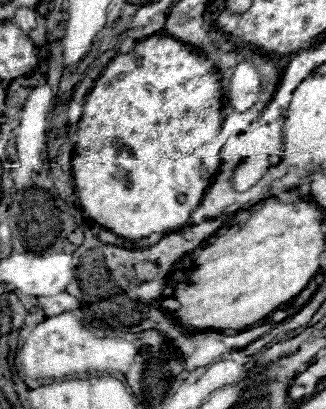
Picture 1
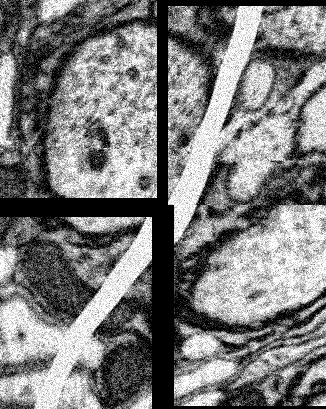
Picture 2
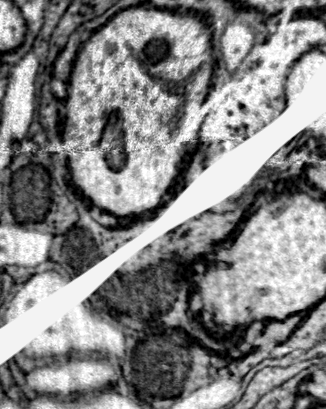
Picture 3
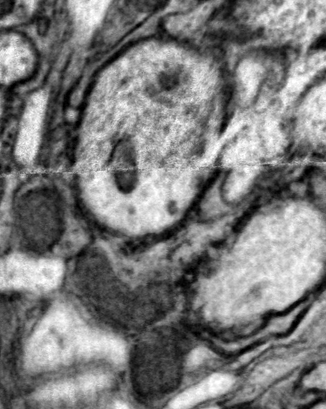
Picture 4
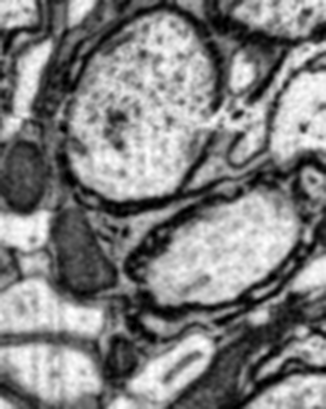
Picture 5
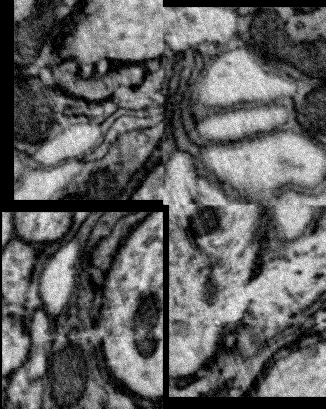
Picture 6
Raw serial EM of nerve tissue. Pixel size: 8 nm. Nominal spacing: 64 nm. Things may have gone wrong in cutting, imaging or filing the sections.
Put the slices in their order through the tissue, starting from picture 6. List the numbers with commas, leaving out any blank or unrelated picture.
6, 3, 4, 2, 1, 5

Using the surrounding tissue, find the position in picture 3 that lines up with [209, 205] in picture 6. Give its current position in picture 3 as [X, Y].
[167, 28]

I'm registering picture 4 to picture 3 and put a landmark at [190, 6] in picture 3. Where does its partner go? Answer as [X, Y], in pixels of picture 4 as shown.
[203, 31]

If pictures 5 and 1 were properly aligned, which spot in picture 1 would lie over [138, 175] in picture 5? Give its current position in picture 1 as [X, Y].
[149, 210]

